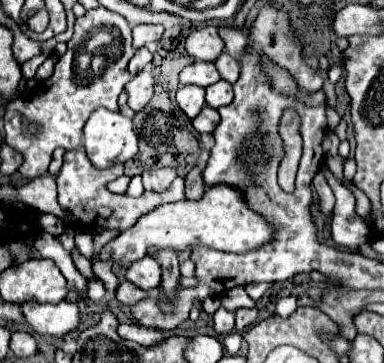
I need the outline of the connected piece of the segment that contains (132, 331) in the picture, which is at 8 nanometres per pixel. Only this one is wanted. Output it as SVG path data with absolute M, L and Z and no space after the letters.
M122 323L118 327L118 335L122 339L130 339L130 341L136 341L140 345L154 345L154 343L162 341L162 333L160 331L138 327L138 325L132 325L132 323Z

